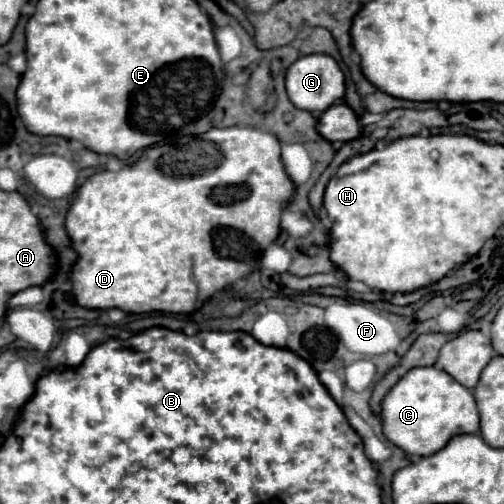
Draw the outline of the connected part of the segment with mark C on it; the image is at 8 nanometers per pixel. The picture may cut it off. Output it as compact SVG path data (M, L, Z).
M436 367L410 369L382 399L382 433L408 455L426 457L440 451L450 437L478 433L480 417L472 391Z

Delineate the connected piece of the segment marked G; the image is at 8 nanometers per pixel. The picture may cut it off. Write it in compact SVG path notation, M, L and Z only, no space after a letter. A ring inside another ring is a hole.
M304 55L286 69L286 93L294 107L322 113L344 97L344 75L330 55Z

